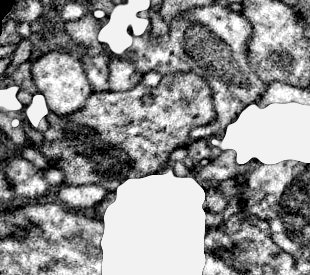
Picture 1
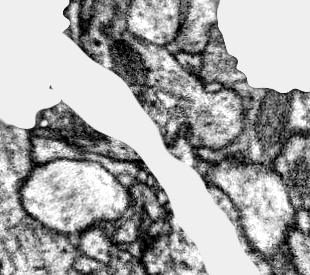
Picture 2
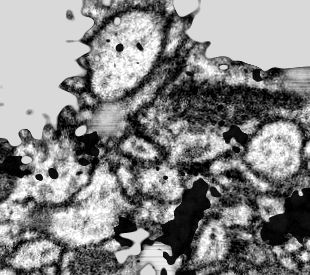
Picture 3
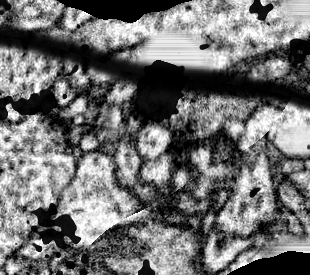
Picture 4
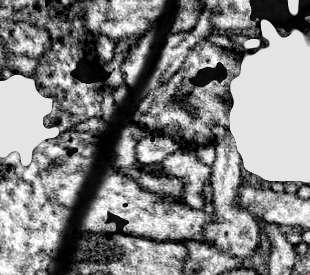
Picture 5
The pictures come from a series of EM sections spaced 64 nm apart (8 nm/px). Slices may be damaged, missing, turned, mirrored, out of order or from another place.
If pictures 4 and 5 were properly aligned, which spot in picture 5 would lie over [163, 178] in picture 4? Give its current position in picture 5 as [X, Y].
[164, 176]

